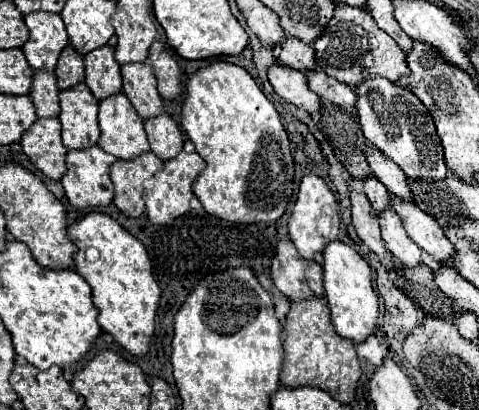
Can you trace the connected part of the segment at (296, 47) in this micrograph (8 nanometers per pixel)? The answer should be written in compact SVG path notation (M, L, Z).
M288 37L282 45L280 45L280 55L278 55L280 63L302 71L302 73L310 73L314 69L318 69L316 65L316 53L312 45L304 45L302 41L296 41L294 37Z

